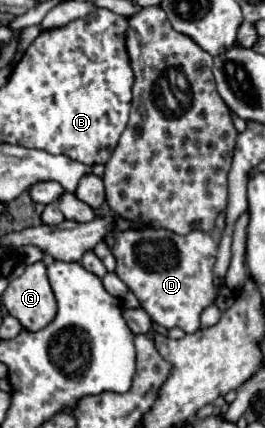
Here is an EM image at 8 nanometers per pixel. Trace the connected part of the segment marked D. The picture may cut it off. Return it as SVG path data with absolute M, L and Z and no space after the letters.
M137 229L137 233L109 233L105 241L117 259L117 277L137 295L153 323L165 329L179 327L185 333L195 333L201 327L201 311L215 301L213 265L217 241L211 233L177 235L167 229Z

